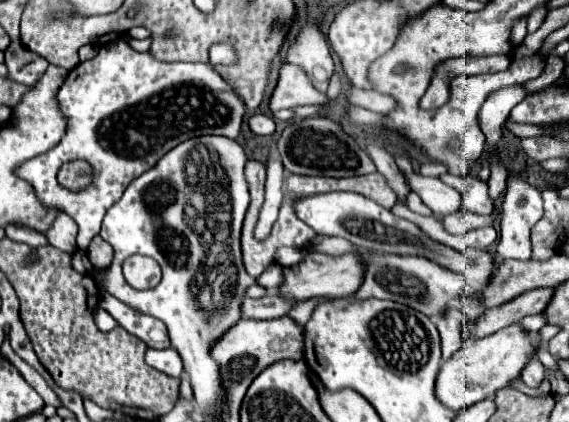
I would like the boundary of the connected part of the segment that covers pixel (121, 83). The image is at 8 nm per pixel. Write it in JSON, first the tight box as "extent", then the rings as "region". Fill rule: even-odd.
{"extent":[17,40,245,250],"region":[[[115,40],[105,44],[99,54],[87,62],[75,66],[61,90],[55,96],[61,114],[67,120],[67,128],[63,138],[51,150],[25,160],[19,164],[17,176],[25,182],[33,184],[39,200],[49,208],[59,208],[69,214],[77,226],[77,248],[87,250],[93,236],[101,230],[101,220],[105,212],[123,196],[125,188],[131,180],[153,168],[171,148],[177,144],[205,134],[219,134],[227,138],[237,138],[241,130],[241,120],[245,114],[245,104],[237,98],[237,94],[229,88],[229,84],[213,70],[211,62],[159,62],[149,52],[135,52],[125,40]],[[73,160],[87,160],[91,164],[91,186],[71,192],[65,190],[59,180],[57,172],[63,164]]]}

